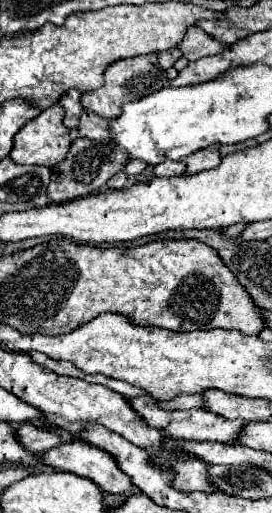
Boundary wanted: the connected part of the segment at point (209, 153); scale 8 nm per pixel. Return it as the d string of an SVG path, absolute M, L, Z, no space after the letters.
M209 146L207 150L199 150L199 152L191 154L191 158L185 158L183 162L187 166L187 174L199 174L203 170L219 166L221 154L219 154L217 146Z

